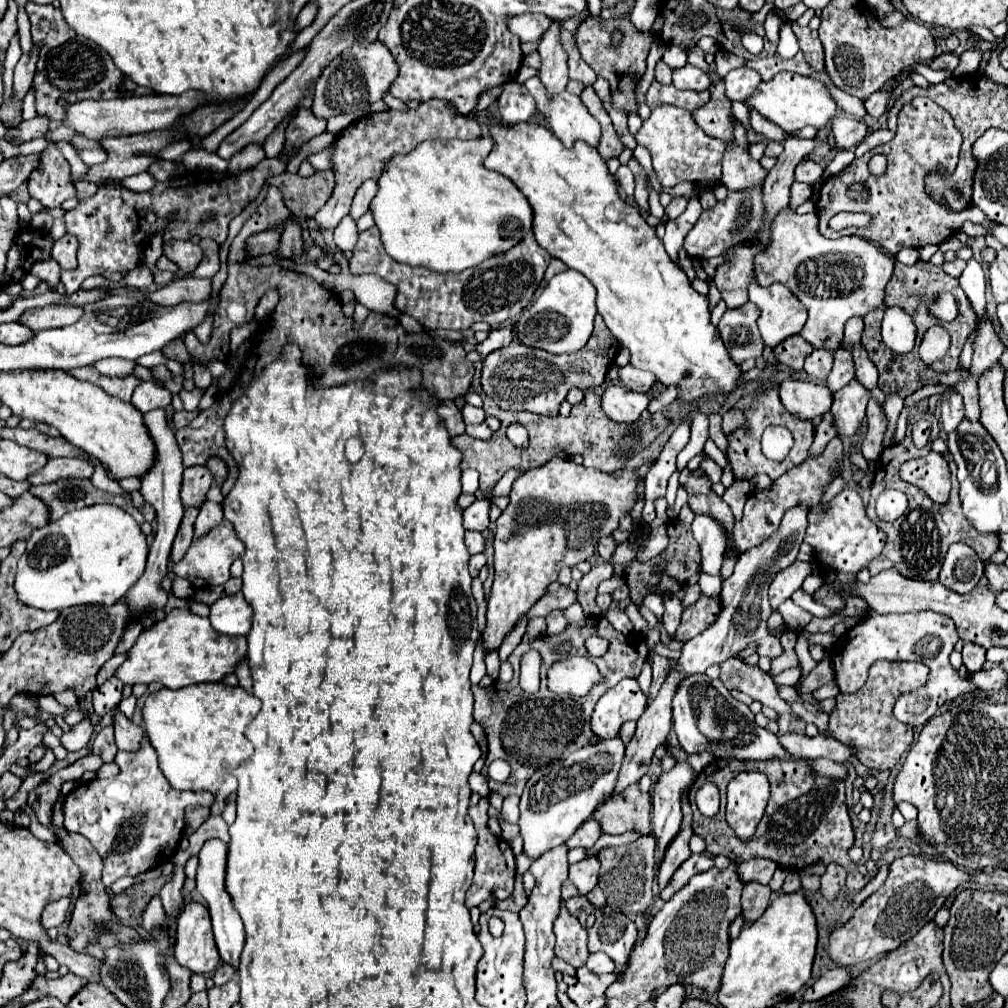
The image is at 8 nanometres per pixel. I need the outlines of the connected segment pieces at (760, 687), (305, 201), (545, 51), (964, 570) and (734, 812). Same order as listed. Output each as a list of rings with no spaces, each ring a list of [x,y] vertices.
[[[728,659],[720,667],[720,681],[726,685],[726,689],[738,689],[750,695],[754,701],[774,709],[778,715],[792,713],[790,705],[780,699],[772,677],[760,667],[752,667],[740,659]]]
[[[316,171],[312,177],[300,177],[298,173],[282,173],[270,179],[270,185],[278,187],[284,197],[284,205],[292,215],[314,217],[318,209],[328,201],[334,191],[332,171]]]
[[[552,21],[552,27],[542,35],[538,43],[538,53],[542,59],[542,67],[538,77],[550,95],[562,93],[568,83],[568,53],[560,47],[560,23]]]
[[[954,543],[942,563],[940,583],[956,593],[968,593],[984,575],[984,561],[964,543]]]
[[[742,771],[728,783],[728,825],[740,839],[750,839],[770,797],[768,778],[760,771]]]

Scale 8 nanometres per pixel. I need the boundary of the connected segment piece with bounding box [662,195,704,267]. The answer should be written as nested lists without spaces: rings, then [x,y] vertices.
[[[694,195],[694,197],[690,199],[686,211],[675,220],[671,220],[666,224],[666,232],[662,243],[664,243],[664,247],[666,247],[666,253],[668,253],[670,261],[676,263],[678,267],[680,267],[680,263],[678,263],[678,253],[680,253],[680,249],[682,249],[682,241],[684,241],[684,237],[688,235],[688,231],[692,229],[692,225],[696,223],[696,219],[698,219],[698,215],[700,215],[702,211],[704,211],[704,209],[702,209],[702,205],[700,205],[700,199]]]

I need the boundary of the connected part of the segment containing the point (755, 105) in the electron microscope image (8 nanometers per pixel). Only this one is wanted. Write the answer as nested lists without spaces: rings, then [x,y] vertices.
[[[788,71],[774,75],[766,83],[760,83],[760,87],[744,103],[748,109],[756,109],[756,113],[764,115],[768,121],[776,123],[786,133],[794,133],[806,125],[814,125],[816,129],[824,129],[828,125],[828,121],[838,113],[834,99],[830,97],[828,89],[820,81],[816,81],[812,77],[788,73]]]

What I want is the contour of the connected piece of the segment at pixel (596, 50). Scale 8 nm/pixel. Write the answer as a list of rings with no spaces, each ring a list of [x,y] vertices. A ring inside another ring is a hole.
[[[628,15],[618,19],[618,21],[604,21],[600,23],[600,19],[596,17],[588,17],[576,33],[576,43],[580,49],[582,59],[592,59],[590,67],[596,71],[598,77],[604,77],[610,83],[612,89],[612,99],[614,99],[614,107],[620,107],[624,111],[636,109],[636,99],[634,99],[634,87],[640,81],[640,77],[646,71],[646,57],[652,45],[652,35],[650,33],[642,33],[638,29],[632,27]],[[614,29],[622,29],[624,39],[620,45],[610,45],[610,37]]]

